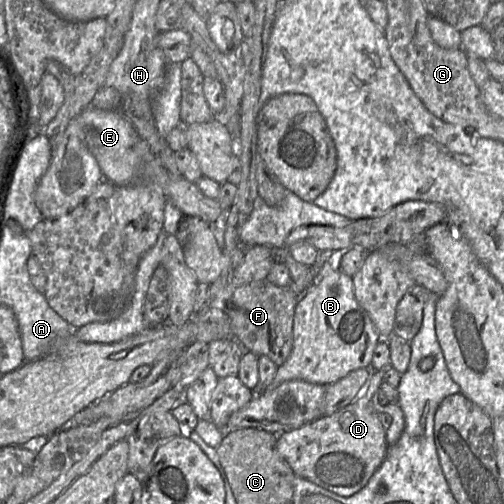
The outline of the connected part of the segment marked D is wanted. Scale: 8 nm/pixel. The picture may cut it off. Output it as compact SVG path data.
M371 371L362 393L346 407L277 435L276 450L296 476L344 497L366 486L405 426L404 414L398 404L380 406L377 403L377 391L385 371Z

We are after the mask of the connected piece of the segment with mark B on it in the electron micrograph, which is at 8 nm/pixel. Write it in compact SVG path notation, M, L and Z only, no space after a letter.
M340 269L320 275L316 282L298 299L293 318L293 345L288 359L277 367L273 381L267 388L274 389L290 380L330 385L360 368L371 368L374 349L382 341L368 314L355 299L352 278Z

